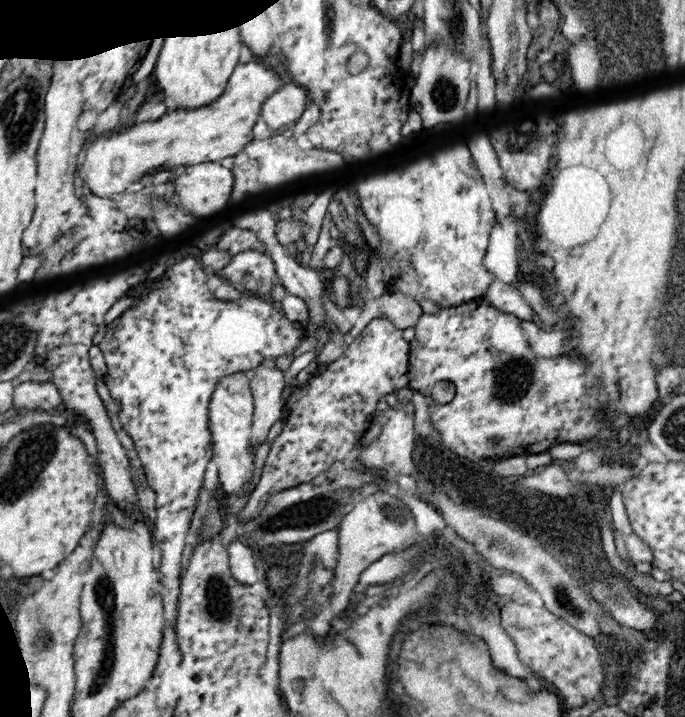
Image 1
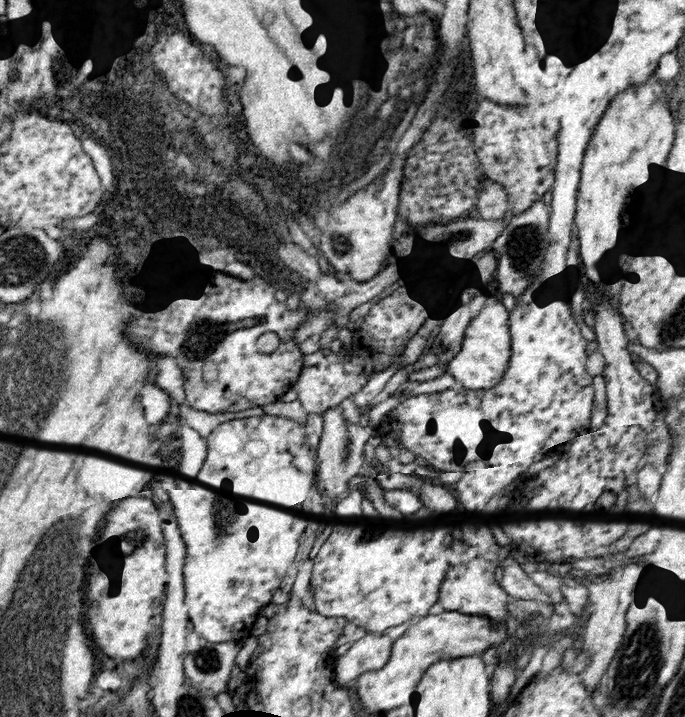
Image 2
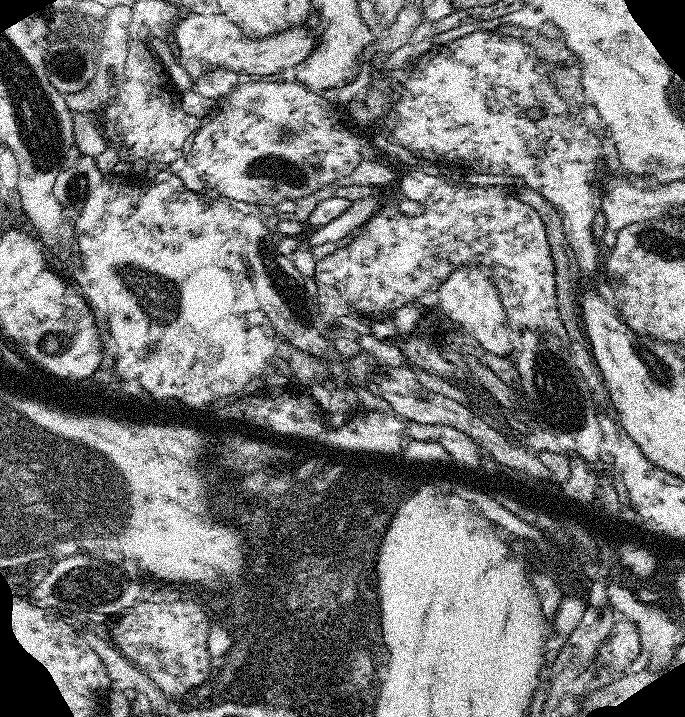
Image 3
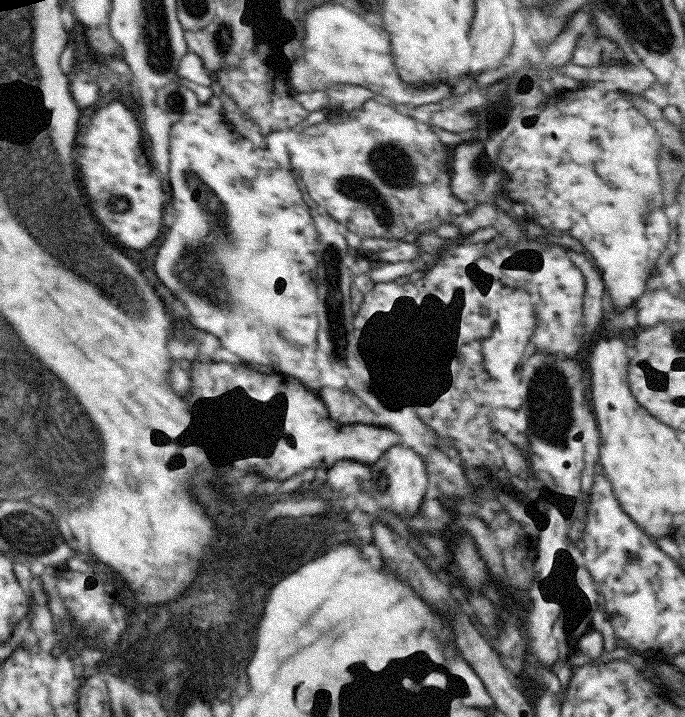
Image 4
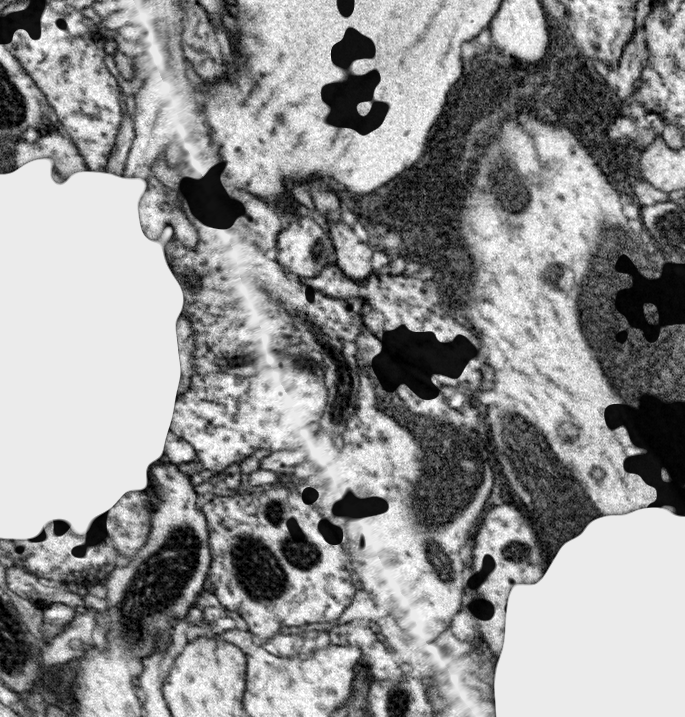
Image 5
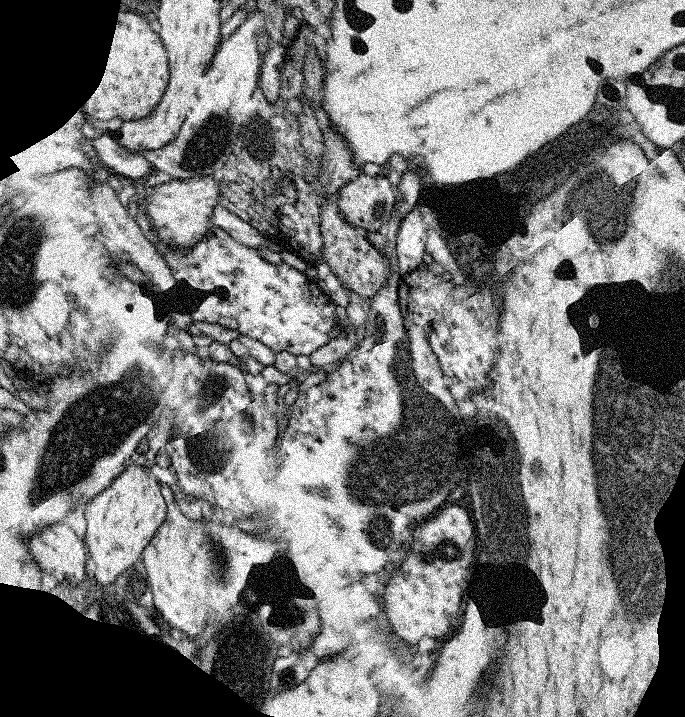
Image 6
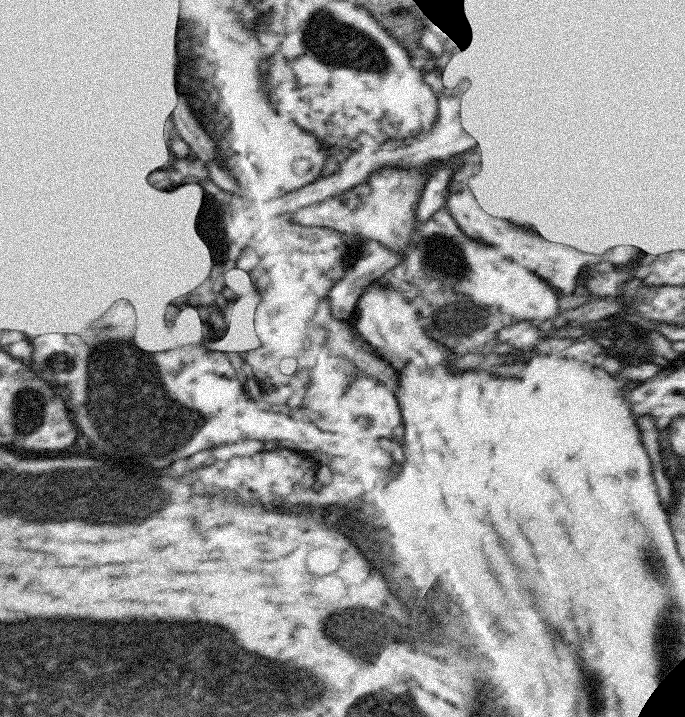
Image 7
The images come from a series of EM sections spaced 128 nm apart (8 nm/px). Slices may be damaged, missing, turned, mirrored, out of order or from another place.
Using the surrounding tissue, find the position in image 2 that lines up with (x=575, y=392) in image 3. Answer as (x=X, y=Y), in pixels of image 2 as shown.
(x=551, y=248)

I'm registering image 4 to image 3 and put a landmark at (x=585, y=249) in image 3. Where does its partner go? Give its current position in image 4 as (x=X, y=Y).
(x=612, y=320)

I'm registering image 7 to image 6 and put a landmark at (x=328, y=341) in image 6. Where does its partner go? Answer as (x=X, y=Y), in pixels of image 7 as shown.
(x=251, y=373)

